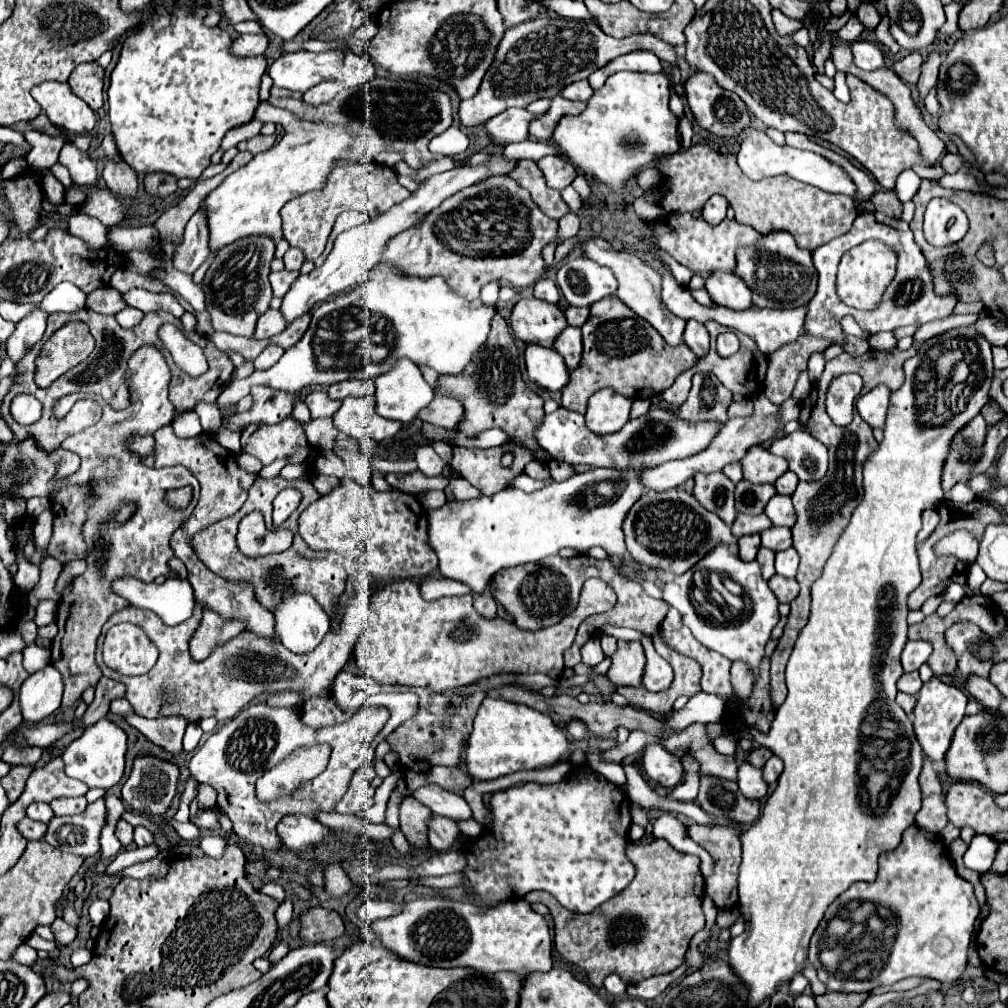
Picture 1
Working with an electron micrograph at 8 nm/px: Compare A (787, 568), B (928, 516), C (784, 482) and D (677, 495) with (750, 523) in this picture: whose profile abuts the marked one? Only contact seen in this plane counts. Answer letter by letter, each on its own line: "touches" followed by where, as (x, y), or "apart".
A: apart
B: apart
C: apart
D: touches (732, 532)

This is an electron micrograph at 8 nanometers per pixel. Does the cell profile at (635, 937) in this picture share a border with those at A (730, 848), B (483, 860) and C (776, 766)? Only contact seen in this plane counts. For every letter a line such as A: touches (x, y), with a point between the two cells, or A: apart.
A: touches (704, 887)
B: touches (597, 905)
C: apart

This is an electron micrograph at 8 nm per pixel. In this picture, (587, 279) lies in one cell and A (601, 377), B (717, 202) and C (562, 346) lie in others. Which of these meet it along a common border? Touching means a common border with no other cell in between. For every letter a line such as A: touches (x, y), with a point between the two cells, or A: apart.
A: touches (601, 299)
B: apart
C: apart

